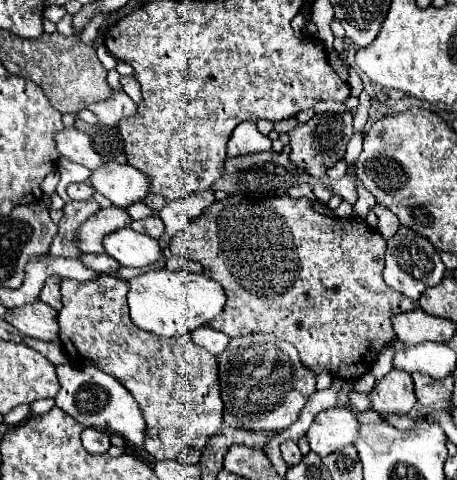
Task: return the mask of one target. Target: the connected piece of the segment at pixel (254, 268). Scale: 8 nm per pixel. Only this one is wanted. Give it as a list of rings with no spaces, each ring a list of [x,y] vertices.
[[[288,194],[284,196],[276,196],[276,198],[246,198],[246,196],[228,196],[220,202],[214,202],[212,206],[208,206],[200,218],[192,220],[190,226],[180,232],[172,242],[170,242],[170,252],[176,256],[184,256],[190,260],[196,260],[204,266],[204,274],[212,280],[216,280],[226,294],[226,304],[224,304],[224,312],[220,314],[220,318],[212,318],[212,322],[208,322],[208,326],[212,326],[214,330],[220,330],[224,334],[228,334],[230,338],[236,336],[248,336],[248,334],[274,334],[276,338],[282,338],[286,342],[290,342],[298,354],[300,354],[300,362],[302,366],[308,366],[308,370],[312,370],[316,376],[320,372],[330,372],[334,378],[340,380],[358,380],[360,376],[364,376],[370,366],[374,364],[374,360],[378,358],[380,350],[390,344],[396,334],[392,330],[392,322],[390,318],[398,312],[410,312],[416,306],[404,298],[402,294],[396,294],[396,290],[392,290],[390,286],[386,286],[386,282],[382,280],[382,270],[384,270],[384,250],[386,250],[386,240],[380,238],[380,234],[370,228],[366,222],[356,220],[356,218],[328,218],[320,212],[314,212],[308,198],[290,198]]]

